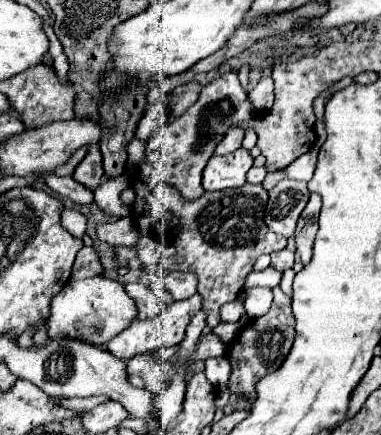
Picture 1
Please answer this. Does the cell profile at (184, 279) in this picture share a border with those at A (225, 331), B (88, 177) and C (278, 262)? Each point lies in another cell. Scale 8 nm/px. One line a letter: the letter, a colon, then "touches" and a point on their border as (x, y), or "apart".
A: apart
B: apart
C: apart

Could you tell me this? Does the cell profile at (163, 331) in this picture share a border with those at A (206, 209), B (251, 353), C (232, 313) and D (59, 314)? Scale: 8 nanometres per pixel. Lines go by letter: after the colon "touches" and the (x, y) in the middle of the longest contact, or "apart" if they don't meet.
A: touches (200, 300)
B: apart
C: apart
D: touches (117, 335)

